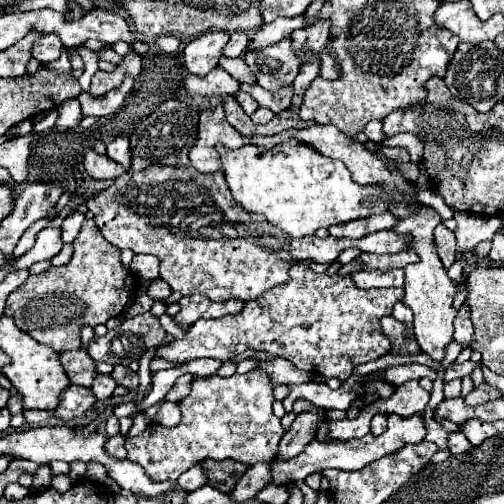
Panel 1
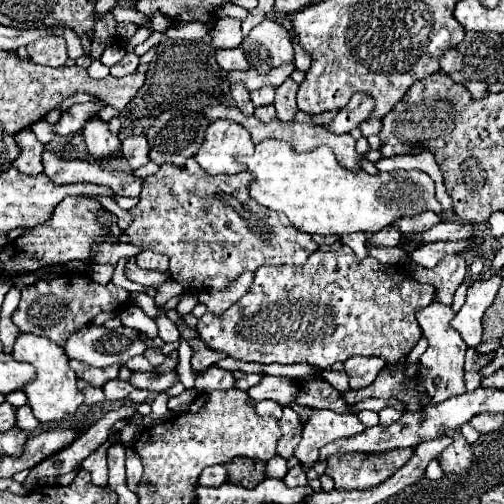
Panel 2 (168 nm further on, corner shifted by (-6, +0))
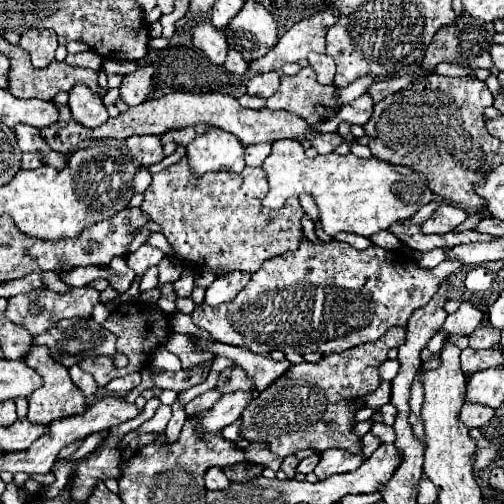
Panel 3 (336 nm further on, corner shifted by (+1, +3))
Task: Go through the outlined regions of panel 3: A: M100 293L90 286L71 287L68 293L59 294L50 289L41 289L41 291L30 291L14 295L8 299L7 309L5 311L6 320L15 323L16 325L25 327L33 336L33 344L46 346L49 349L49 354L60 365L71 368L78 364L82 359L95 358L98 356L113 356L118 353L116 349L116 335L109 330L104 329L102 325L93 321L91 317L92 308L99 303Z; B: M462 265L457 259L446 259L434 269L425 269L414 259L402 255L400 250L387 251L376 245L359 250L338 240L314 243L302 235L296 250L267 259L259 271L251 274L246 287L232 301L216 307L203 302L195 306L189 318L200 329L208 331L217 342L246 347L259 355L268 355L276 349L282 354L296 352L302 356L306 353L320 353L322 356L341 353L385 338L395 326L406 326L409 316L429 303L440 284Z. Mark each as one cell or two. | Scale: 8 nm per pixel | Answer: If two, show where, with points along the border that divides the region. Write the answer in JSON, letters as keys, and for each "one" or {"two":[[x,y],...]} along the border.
{"A":{"two":[[89,318],[64,317],[43,333],[33,336]]},"B":"one"}

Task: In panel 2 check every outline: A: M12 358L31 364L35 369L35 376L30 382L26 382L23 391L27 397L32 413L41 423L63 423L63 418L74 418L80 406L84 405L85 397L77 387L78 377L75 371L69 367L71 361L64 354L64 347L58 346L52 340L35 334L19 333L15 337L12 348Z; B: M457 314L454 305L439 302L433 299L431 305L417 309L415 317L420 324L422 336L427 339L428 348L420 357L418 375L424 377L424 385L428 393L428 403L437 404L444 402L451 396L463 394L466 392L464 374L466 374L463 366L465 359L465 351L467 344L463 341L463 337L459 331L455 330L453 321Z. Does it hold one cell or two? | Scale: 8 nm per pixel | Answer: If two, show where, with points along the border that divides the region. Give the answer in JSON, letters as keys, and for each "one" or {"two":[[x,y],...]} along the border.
{"A":"one","B":"one"}

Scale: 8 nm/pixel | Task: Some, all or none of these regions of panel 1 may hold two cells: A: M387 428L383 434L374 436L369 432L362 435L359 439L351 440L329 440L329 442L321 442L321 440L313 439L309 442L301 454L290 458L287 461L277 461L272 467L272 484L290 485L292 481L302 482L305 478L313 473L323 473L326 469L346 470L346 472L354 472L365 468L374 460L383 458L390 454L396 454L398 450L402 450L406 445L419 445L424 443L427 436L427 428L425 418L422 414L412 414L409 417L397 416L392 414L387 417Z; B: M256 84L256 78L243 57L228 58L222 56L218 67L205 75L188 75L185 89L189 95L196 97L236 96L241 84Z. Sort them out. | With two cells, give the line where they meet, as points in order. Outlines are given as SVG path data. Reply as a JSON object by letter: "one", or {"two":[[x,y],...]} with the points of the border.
{"A":"one","B":{"two":[[217,67],[224,69],[239,83]]}}

